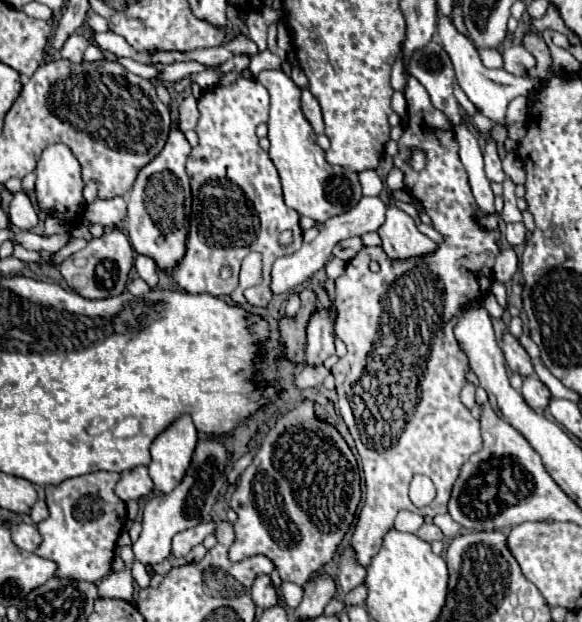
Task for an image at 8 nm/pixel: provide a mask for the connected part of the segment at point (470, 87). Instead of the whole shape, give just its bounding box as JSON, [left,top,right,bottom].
[437,16,539,126]

